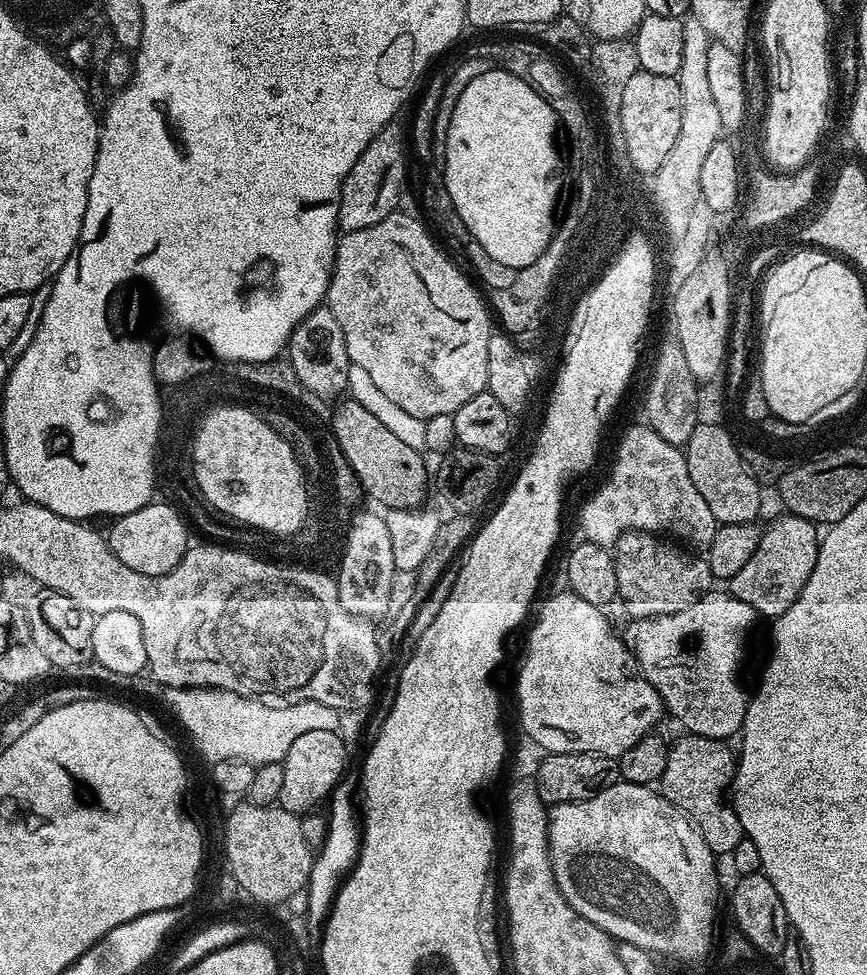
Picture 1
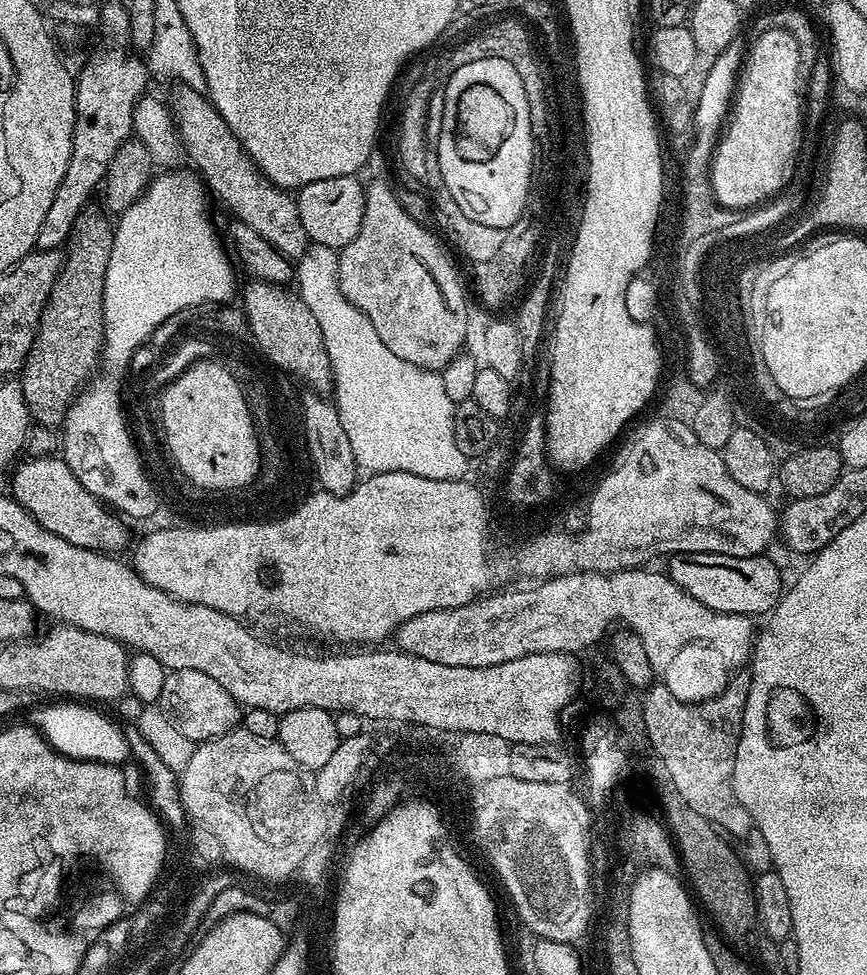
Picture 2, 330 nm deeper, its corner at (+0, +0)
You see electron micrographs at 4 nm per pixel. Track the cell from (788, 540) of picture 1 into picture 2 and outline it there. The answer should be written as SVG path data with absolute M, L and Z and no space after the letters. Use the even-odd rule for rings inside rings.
M678 552L667 557L666 575L710 610L760 618L776 607L782 595L780 568L768 558L764 554L738 558L713 552Z

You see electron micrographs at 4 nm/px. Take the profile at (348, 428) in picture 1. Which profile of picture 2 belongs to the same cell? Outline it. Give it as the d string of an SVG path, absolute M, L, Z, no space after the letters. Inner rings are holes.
M252 280L249 283L247 305L255 336L259 336L260 344L272 359L294 372L300 372L316 388L325 389L326 386L332 386L332 367L330 354L326 354L322 330L318 330L318 321L314 319L314 314L310 314L310 306L306 306L306 302L302 302L295 291L288 290L279 284L267 284L264 280Z

